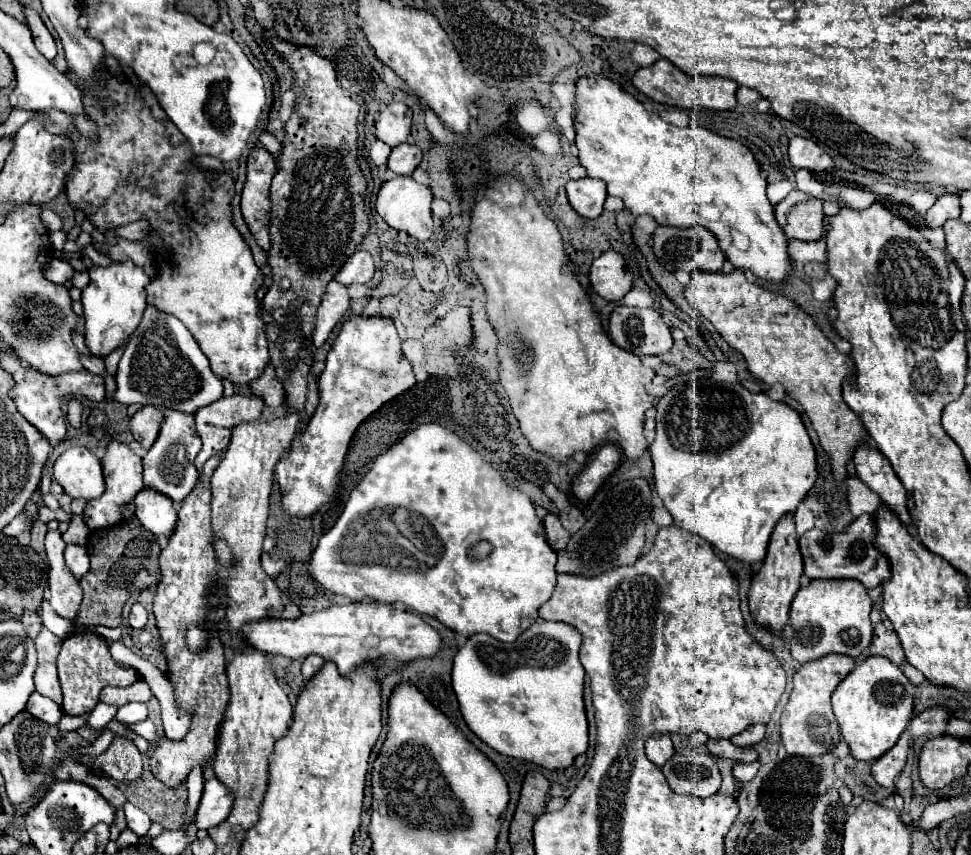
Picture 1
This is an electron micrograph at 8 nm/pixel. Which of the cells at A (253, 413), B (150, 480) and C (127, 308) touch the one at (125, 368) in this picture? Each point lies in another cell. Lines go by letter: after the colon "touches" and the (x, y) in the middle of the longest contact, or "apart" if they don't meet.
A: touches (208, 404)
B: touches (178, 410)
C: touches (137, 325)

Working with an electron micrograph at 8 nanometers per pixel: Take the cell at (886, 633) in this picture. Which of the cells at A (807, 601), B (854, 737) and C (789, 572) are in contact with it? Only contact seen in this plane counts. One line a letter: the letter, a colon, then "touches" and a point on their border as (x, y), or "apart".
A: touches (871, 637)
B: touches (885, 657)
C: apart

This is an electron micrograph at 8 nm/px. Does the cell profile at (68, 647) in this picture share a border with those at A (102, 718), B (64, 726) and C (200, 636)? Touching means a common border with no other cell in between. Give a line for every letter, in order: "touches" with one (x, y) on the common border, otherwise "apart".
A: touches (93, 707)
B: touches (75, 715)
C: apart

